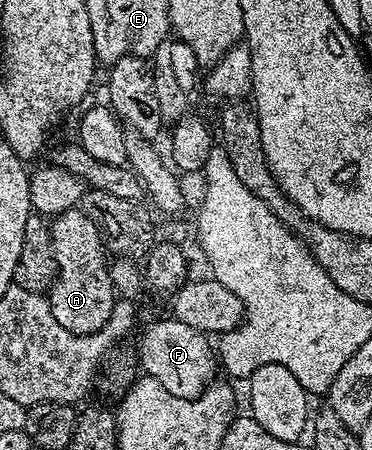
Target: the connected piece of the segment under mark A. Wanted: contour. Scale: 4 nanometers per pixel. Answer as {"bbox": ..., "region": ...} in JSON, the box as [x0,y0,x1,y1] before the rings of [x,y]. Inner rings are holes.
{"bbox":[47,207,118,335],"region":[[[79,207],[51,218],[54,259],[58,263],[56,282],[47,294],[50,311],[66,331],[74,335],[90,335],[106,327],[106,319],[114,311],[118,294],[112,287],[110,257],[100,229]]]}

